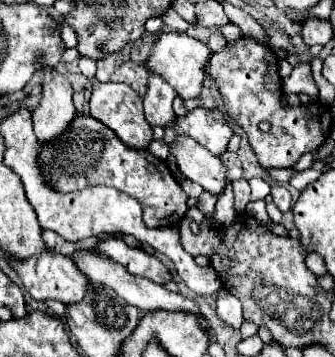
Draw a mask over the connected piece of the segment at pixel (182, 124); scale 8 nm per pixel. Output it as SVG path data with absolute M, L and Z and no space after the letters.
M193 109L189 111L187 117L179 119L177 123L165 129L165 143L173 141L173 137L177 135L191 135L197 143L201 143L205 149L209 149L213 155L221 157L221 153L225 153L227 143L233 135L231 127L225 123L223 113L217 109Z

